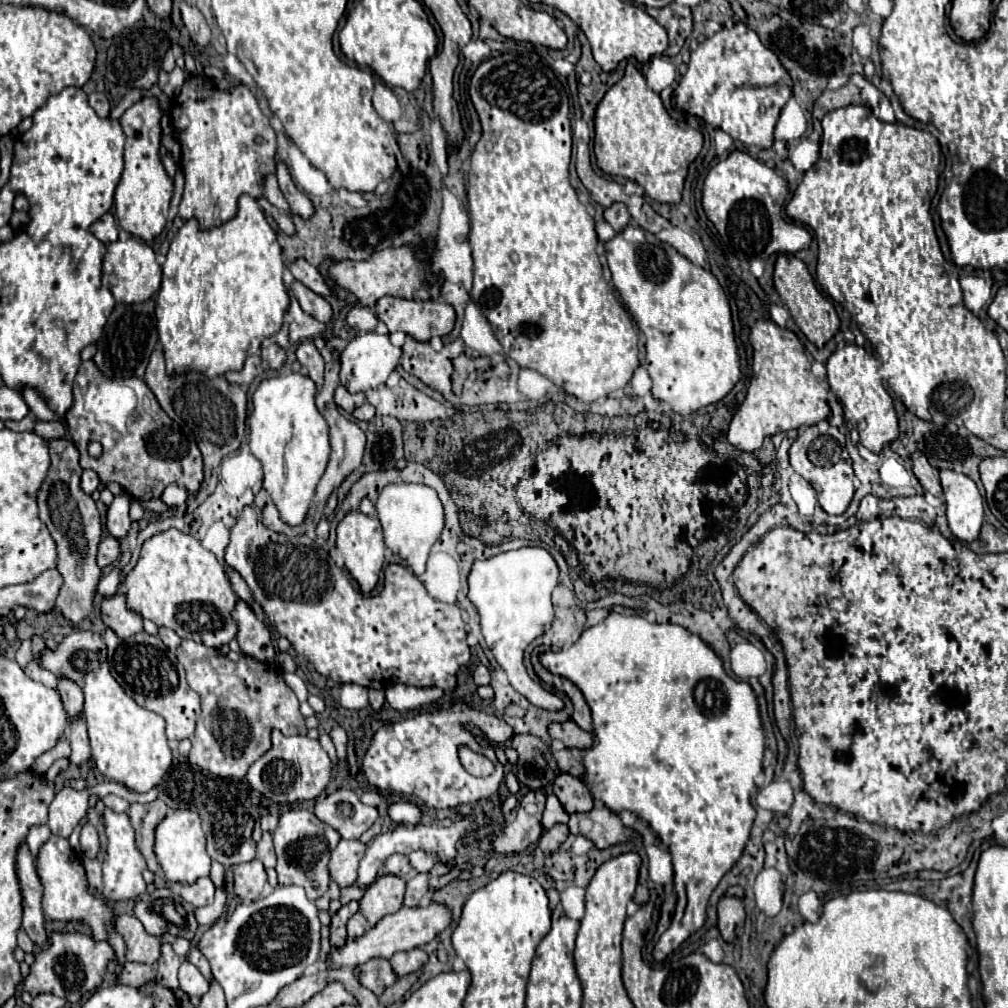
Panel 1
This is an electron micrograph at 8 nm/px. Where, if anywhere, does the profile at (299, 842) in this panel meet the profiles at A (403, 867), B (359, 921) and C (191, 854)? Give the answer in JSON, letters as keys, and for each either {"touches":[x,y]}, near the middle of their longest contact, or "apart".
{"A":"apart","B":"apart","C":"apart"}

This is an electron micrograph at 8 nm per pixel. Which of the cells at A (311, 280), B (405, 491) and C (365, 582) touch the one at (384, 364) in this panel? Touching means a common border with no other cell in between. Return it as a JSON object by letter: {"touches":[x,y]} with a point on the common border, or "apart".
{"A":"apart","B":"apart","C":"apart"}

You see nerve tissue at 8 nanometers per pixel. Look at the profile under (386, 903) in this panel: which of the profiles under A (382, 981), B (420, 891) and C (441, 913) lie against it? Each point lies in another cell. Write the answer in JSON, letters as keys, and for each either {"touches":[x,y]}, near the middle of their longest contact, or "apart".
{"A":"apart","B":{"touches":[404,893]},"C":{"touches":[388,914]}}

